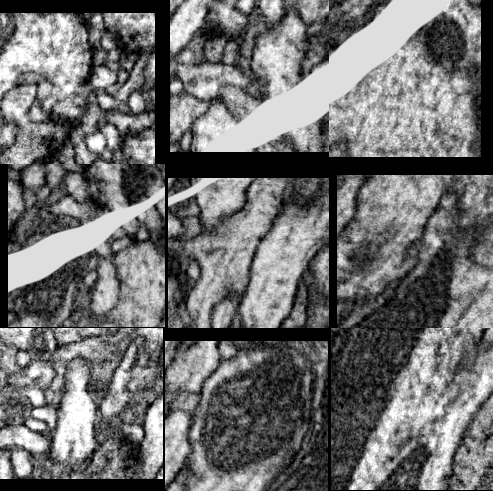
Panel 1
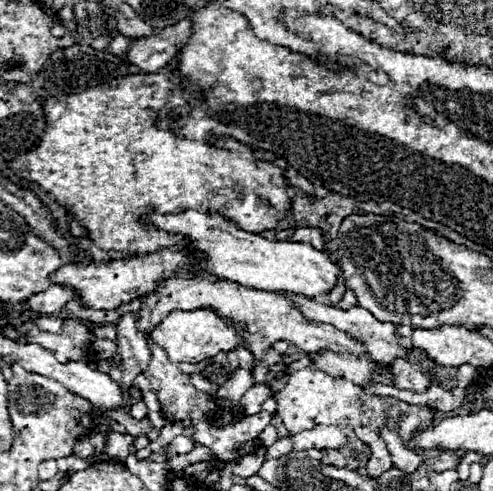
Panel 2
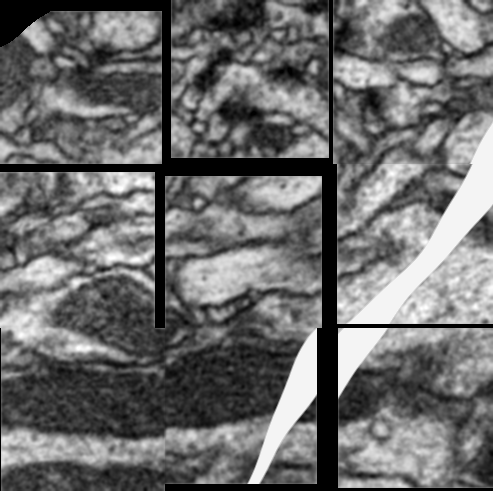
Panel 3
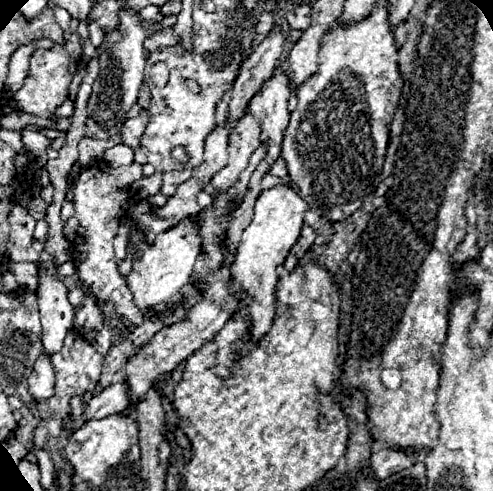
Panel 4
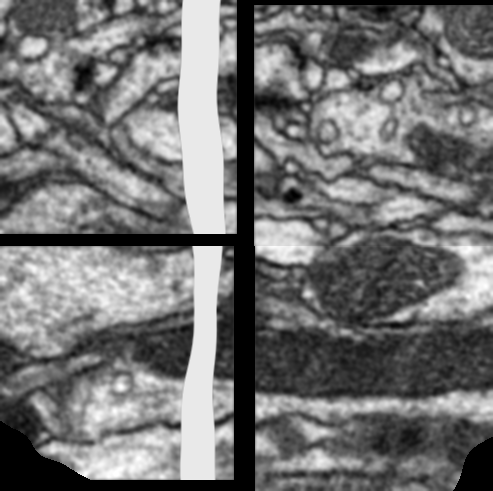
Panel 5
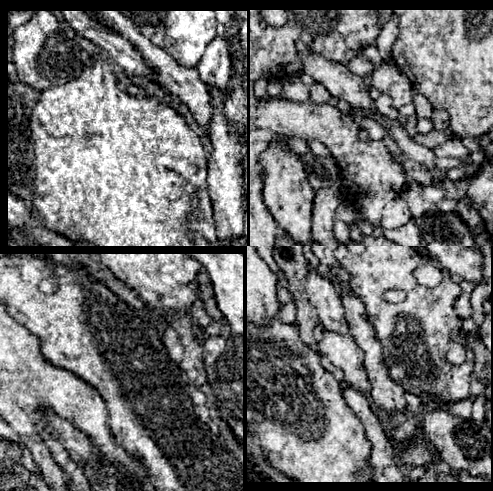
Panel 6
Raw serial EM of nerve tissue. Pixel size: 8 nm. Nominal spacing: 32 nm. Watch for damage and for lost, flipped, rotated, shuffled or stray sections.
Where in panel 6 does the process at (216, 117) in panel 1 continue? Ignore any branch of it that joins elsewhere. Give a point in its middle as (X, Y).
(286, 191)

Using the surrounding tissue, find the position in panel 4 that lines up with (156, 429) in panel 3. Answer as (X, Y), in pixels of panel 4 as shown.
(439, 186)

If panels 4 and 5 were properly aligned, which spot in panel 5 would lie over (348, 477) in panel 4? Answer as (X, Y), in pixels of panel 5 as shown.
(13, 371)

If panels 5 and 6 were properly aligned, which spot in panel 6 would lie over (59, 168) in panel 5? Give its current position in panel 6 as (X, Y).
(197, 112)

